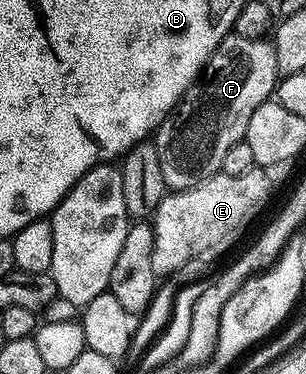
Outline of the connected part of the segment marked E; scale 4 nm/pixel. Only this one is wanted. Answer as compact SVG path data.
M263 168L241 172L241 176L220 172L187 190L164 194L153 215L153 272L156 279L167 278L189 260L197 257L215 260L218 254L225 253L266 208L271 198L271 178L267 174L270 173Z

